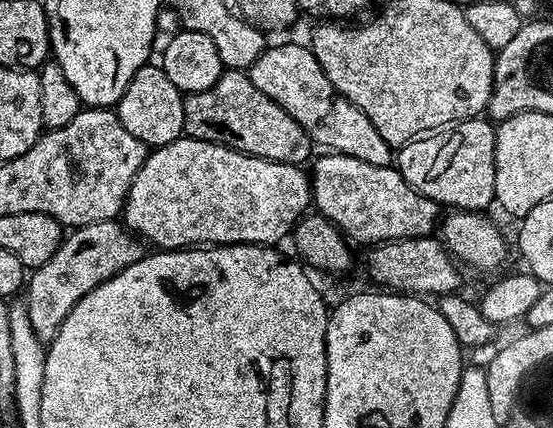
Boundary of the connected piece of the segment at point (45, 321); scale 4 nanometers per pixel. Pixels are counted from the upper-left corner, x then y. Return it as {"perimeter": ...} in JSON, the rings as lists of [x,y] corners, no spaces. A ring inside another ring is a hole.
{"perimeter":[[[120,220],[100,221],[76,226],[73,233],[62,240],[61,246],[40,267],[32,270],[27,281],[27,292],[23,297],[25,310],[29,313],[31,327],[43,343],[55,339],[63,319],[97,285],[107,279],[118,277],[131,263],[139,263],[147,249],[140,237],[130,231]],[[29,293],[29,294],[28,294]]]}

